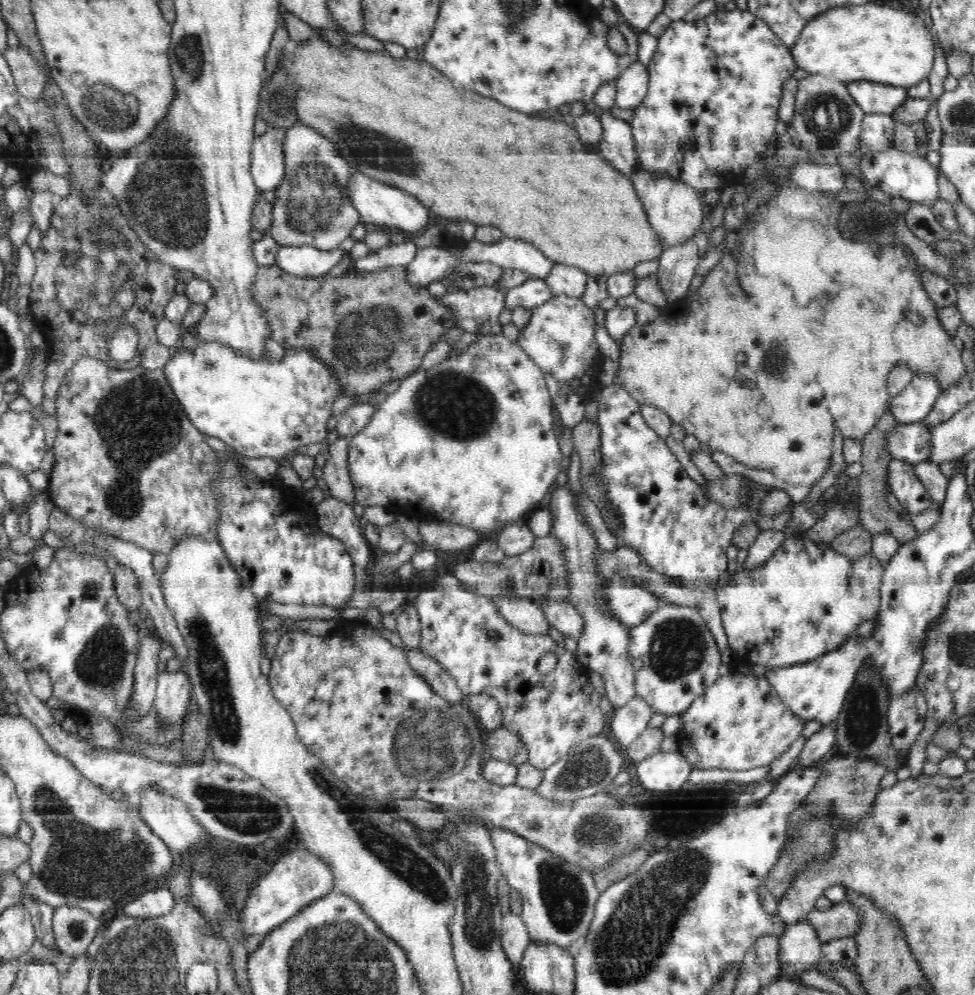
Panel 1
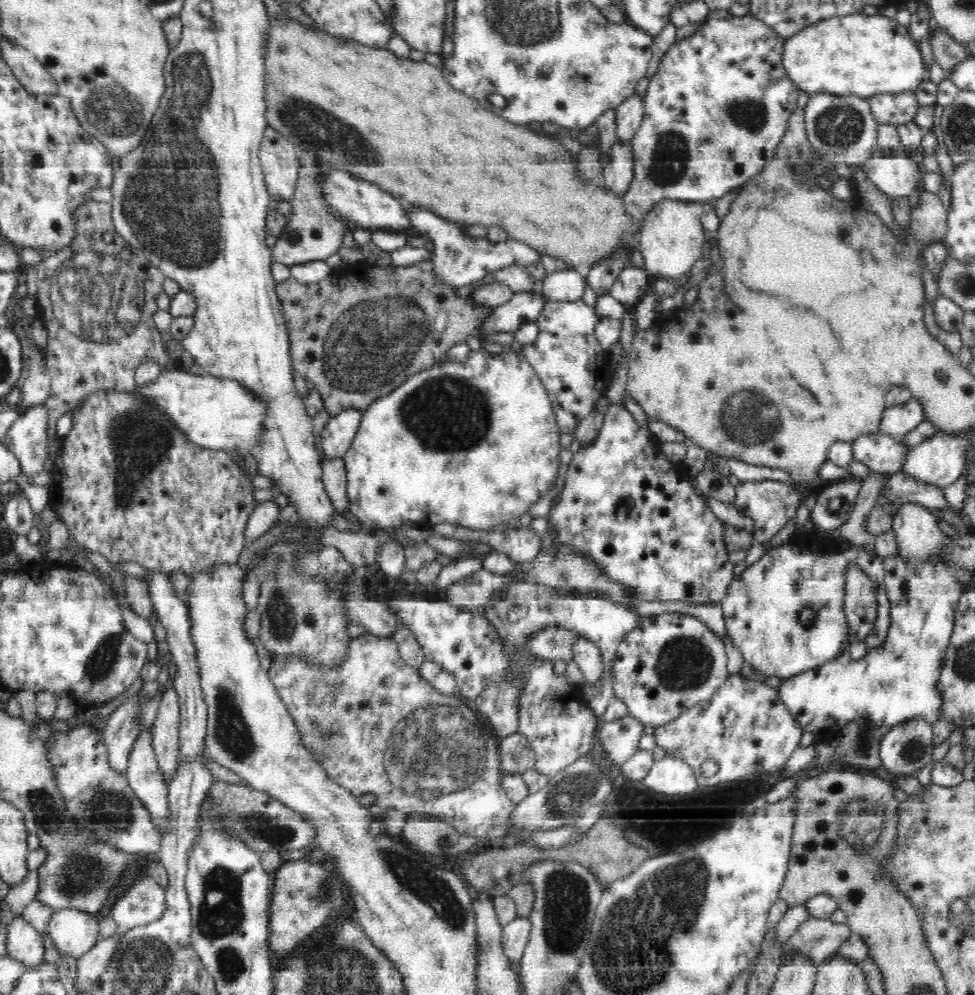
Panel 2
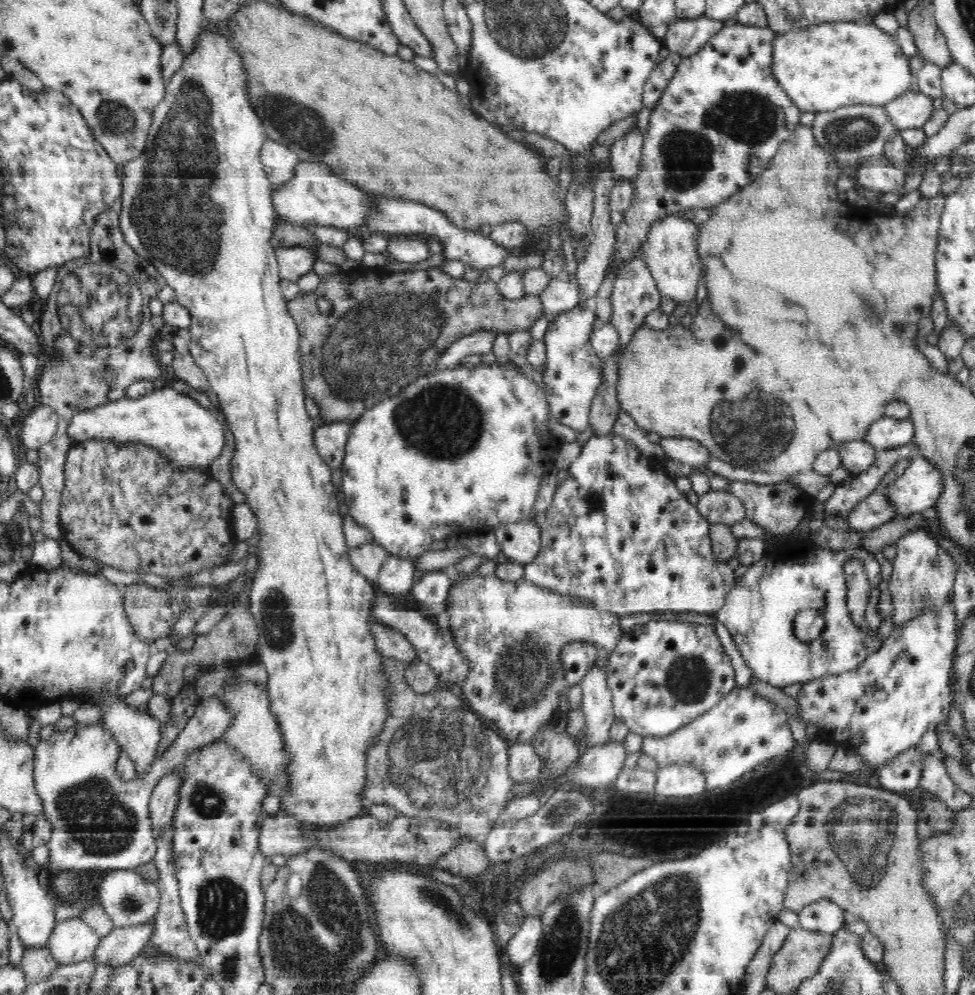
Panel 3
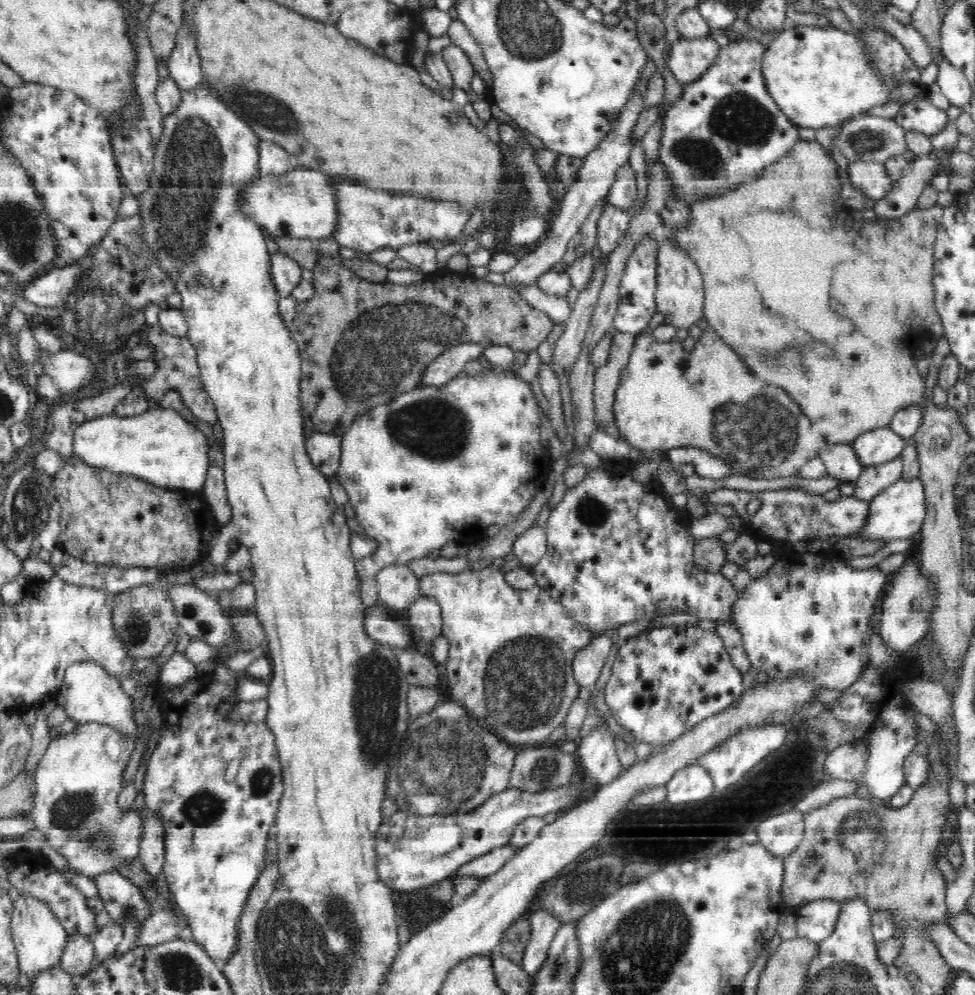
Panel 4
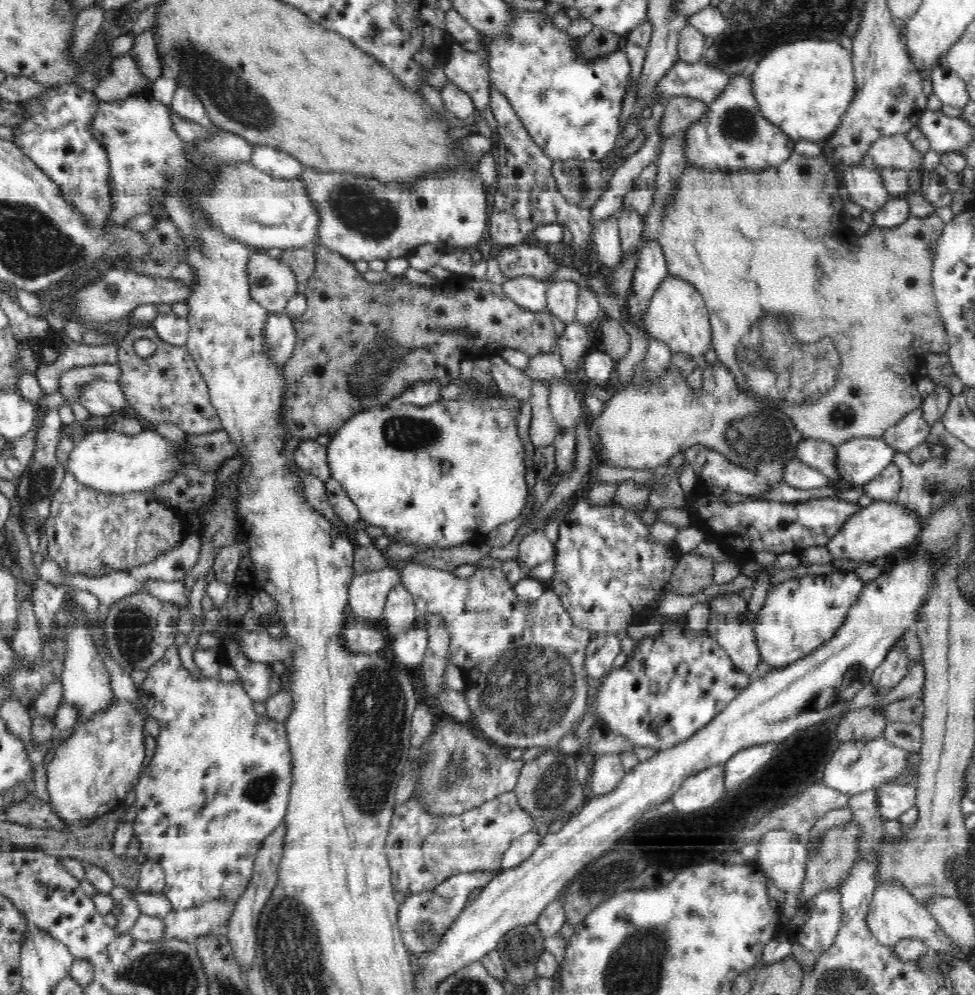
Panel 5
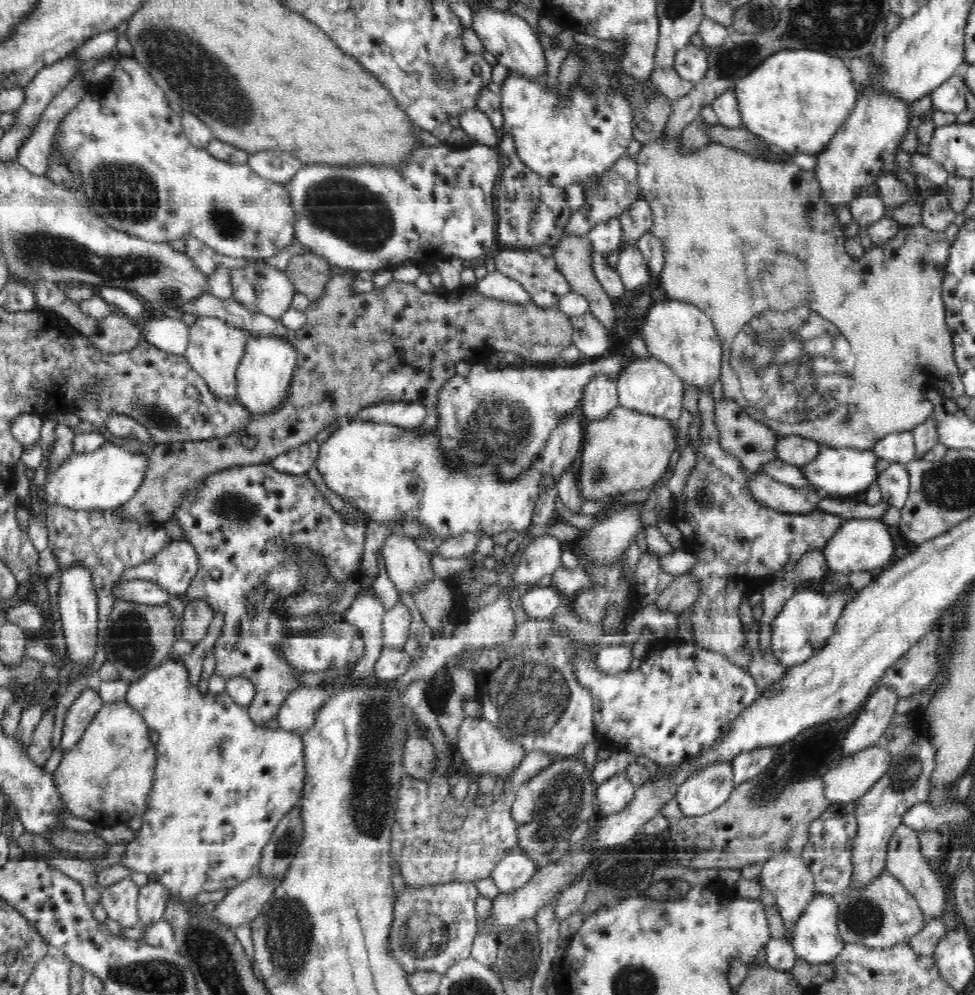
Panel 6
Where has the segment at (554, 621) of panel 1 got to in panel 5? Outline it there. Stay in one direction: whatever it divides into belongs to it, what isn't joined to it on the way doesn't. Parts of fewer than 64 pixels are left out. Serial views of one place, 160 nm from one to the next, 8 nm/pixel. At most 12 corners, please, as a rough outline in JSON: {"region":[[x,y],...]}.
{"region":[[618,754],[595,755],[590,796],[606,794],[626,774]]}

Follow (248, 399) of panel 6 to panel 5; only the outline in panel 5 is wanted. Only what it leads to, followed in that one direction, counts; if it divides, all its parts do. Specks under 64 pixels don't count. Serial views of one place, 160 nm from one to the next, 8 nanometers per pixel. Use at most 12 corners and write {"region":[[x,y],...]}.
{"region":[[288,313],[264,324],[264,349],[276,367],[293,355],[297,334]]}

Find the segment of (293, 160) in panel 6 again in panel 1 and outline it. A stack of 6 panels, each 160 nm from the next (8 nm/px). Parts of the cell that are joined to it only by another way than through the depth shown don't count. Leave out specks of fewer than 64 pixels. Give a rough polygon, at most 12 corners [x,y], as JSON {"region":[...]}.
{"region":[[268,127],[253,143],[250,175],[274,191],[285,180],[286,131]]}

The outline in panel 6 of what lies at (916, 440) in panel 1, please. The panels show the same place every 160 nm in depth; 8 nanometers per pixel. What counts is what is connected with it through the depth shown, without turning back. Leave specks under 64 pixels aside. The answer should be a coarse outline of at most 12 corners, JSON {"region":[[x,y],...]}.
{"region":[[798,435],[774,444],[780,461],[804,467],[822,445]]}

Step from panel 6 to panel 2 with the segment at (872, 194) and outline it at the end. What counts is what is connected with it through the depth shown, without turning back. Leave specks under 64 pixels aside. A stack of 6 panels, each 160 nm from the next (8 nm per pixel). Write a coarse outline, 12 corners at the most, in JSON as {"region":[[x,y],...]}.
{"region":[[907,152],[862,162],[867,180],[891,198],[908,197],[924,173]]}

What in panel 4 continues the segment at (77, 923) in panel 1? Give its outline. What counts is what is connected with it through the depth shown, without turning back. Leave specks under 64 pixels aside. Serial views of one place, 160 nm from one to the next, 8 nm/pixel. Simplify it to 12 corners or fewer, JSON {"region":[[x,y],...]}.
{"region":[[69,934],[59,968],[79,979],[93,969],[93,940]]}

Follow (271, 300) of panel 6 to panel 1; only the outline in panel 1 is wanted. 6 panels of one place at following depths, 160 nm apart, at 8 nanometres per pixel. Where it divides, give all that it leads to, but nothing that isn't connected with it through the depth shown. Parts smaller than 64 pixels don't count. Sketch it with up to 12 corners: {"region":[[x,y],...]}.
{"region":[[296,121],[274,190],[277,245],[332,250],[358,212],[354,170]]}

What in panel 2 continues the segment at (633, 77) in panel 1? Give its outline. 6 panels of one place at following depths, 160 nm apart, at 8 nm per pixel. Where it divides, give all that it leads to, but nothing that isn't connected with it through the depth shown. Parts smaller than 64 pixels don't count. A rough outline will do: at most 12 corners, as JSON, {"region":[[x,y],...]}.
{"region":[[637,91],[616,110],[618,142],[631,144],[645,99]]}

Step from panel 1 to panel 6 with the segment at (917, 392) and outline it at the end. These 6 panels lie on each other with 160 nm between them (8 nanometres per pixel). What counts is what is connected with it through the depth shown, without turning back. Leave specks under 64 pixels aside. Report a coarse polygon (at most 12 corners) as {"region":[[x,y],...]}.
{"region":[[823,446],[800,467],[826,497],[846,498],[877,481],[872,449]]}

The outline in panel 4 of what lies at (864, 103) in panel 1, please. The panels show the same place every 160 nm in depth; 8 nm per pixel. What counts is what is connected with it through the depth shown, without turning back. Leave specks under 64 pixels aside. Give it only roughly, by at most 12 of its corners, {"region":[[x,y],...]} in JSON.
{"region":[[914,99],[893,120],[930,138],[950,122],[946,111]]}

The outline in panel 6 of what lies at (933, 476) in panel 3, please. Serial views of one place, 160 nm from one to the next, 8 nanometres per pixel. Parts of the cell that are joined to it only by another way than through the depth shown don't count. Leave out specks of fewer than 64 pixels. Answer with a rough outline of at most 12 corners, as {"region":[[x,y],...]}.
{"region":[[848,520],[823,547],[827,570],[879,572],[894,554],[889,526]]}

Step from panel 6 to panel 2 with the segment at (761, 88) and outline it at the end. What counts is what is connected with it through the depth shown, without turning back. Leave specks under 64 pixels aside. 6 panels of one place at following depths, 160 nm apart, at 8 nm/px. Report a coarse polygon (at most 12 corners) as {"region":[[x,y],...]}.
{"region":[[876,11],[785,40],[809,96],[914,92],[927,79],[906,26]]}

